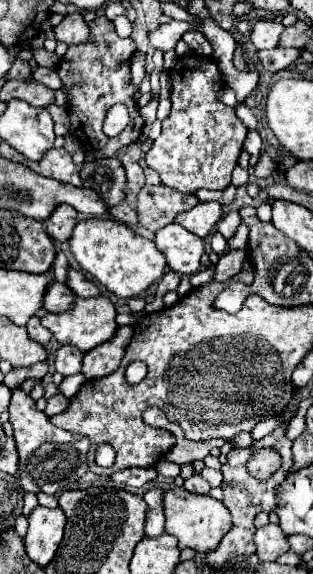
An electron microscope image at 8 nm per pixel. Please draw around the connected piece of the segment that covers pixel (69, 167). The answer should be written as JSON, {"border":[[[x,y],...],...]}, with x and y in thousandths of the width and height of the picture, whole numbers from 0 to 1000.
{"border":[[[160,258],[141,268],[141,279],[121,279],[121,282],[102,282],[83,275],[51,275],[51,282],[89,289],[96,296],[109,296],[128,307],[217,317],[230,324],[262,324],[262,314],[249,307],[236,282],[230,282],[230,272],[204,258]]]}

